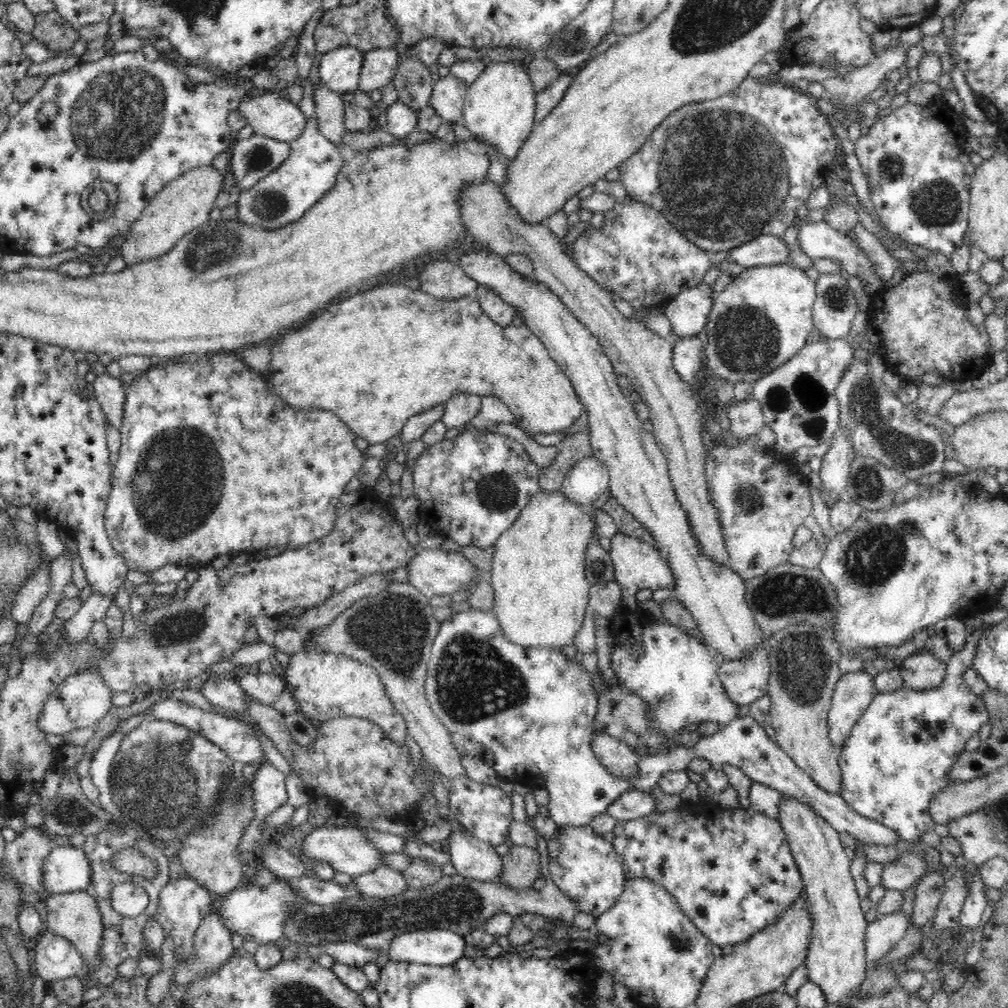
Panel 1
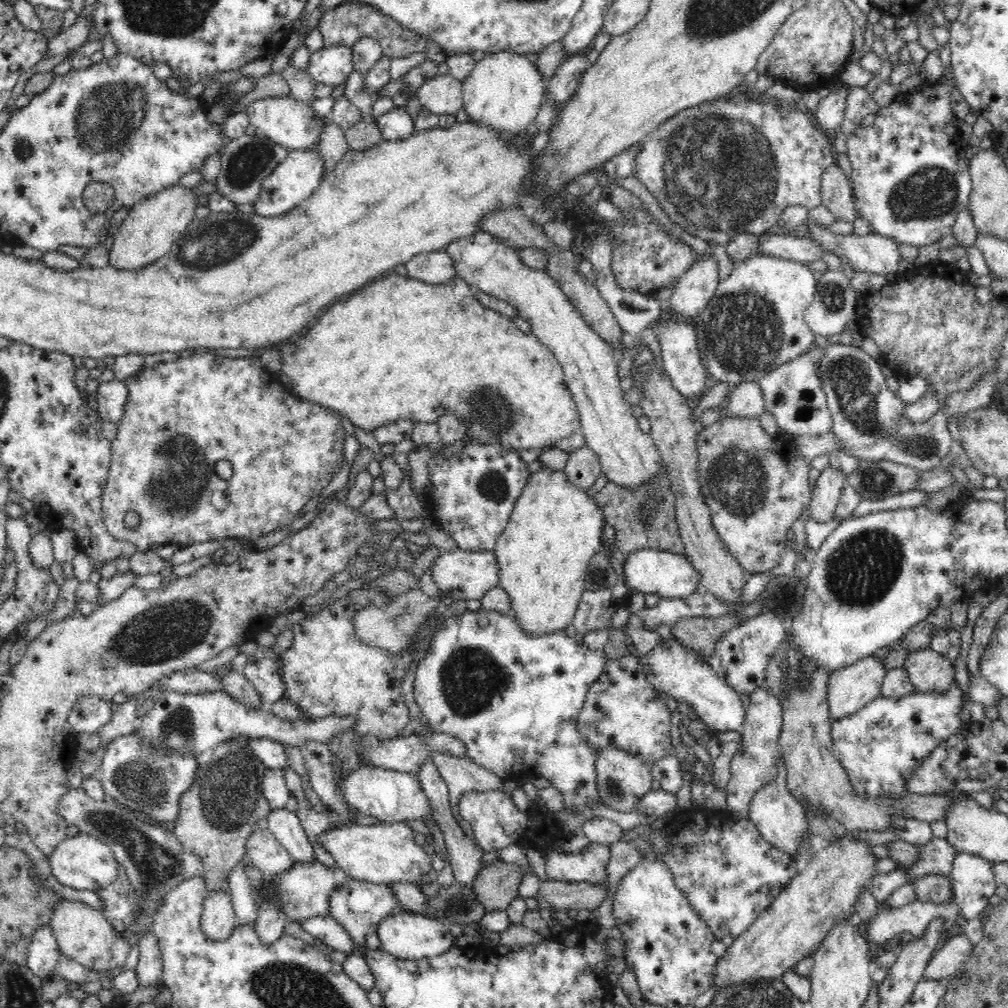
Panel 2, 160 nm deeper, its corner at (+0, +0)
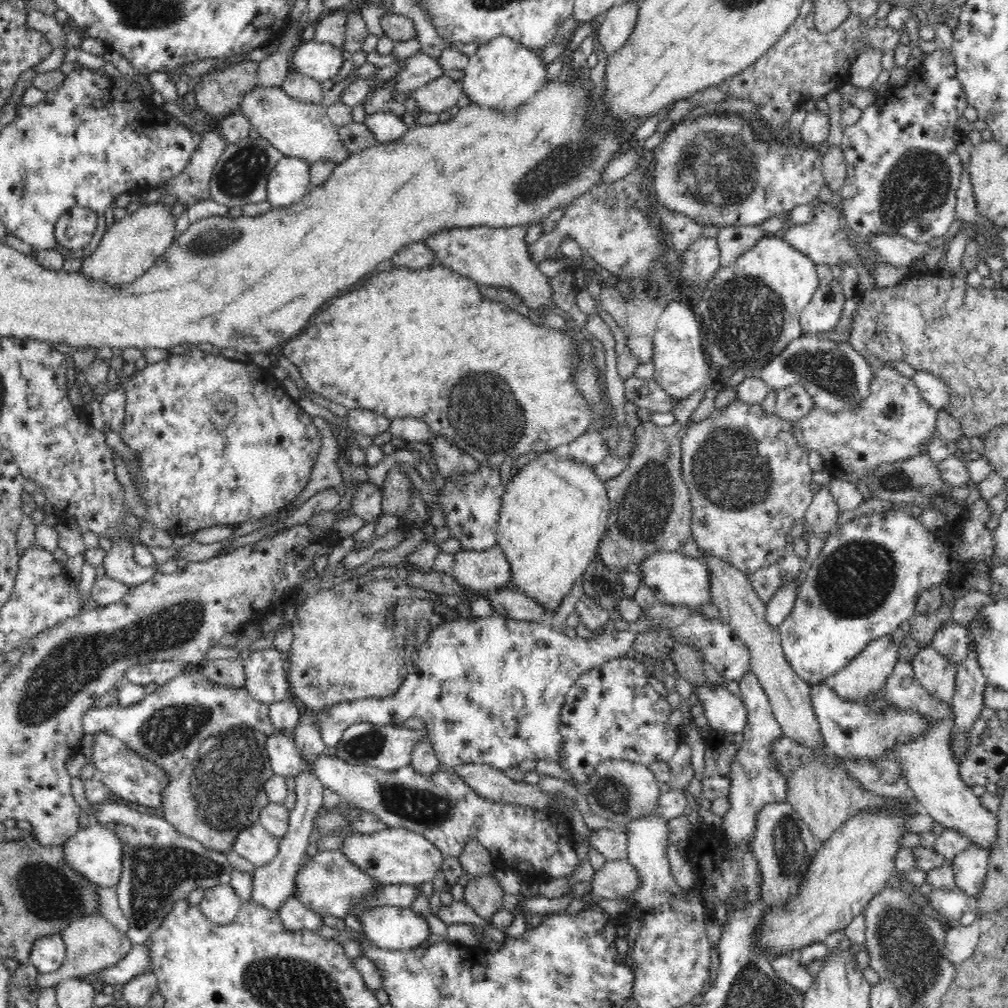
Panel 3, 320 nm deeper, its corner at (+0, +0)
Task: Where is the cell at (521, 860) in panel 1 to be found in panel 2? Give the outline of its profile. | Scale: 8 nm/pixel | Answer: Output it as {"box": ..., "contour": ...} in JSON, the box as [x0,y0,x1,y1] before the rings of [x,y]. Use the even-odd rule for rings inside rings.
{"box":[471,858,524,913],"contour":[[[498,858],[480,869],[471,889],[478,902],[486,907],[486,913],[505,910],[514,898],[520,896],[518,885],[524,875],[517,866]]]}

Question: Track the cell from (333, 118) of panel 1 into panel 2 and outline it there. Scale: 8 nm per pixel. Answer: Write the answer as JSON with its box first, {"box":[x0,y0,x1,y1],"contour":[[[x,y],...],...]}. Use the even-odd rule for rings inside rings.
{"box":[317,120,350,172],"contour":[[[327,120],[326,126],[318,138],[317,148],[319,148],[326,172],[331,171],[350,150],[344,131],[332,120]]]}

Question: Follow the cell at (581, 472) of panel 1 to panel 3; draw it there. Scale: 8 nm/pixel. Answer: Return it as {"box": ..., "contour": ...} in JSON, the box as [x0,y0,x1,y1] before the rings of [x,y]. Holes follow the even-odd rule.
{"box":[567,431,608,468],"contour":[[[598,431],[581,434],[567,446],[569,447],[568,456],[572,457],[574,461],[590,465],[592,468],[596,464],[600,464],[608,454],[608,445],[606,445],[602,433]]]}

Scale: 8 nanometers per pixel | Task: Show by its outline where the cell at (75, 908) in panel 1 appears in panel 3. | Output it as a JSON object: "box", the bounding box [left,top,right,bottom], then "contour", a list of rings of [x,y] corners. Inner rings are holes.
{"box":[37,913,131,987],"contour":[[[92,913],[76,918],[61,930],[62,940],[66,945],[66,958],[62,966],[51,973],[39,973],[37,987],[56,987],[60,981],[70,977],[79,977],[87,974],[97,974],[110,966],[118,964],[131,951],[130,937],[127,933],[118,930],[109,920],[98,913]]]}

